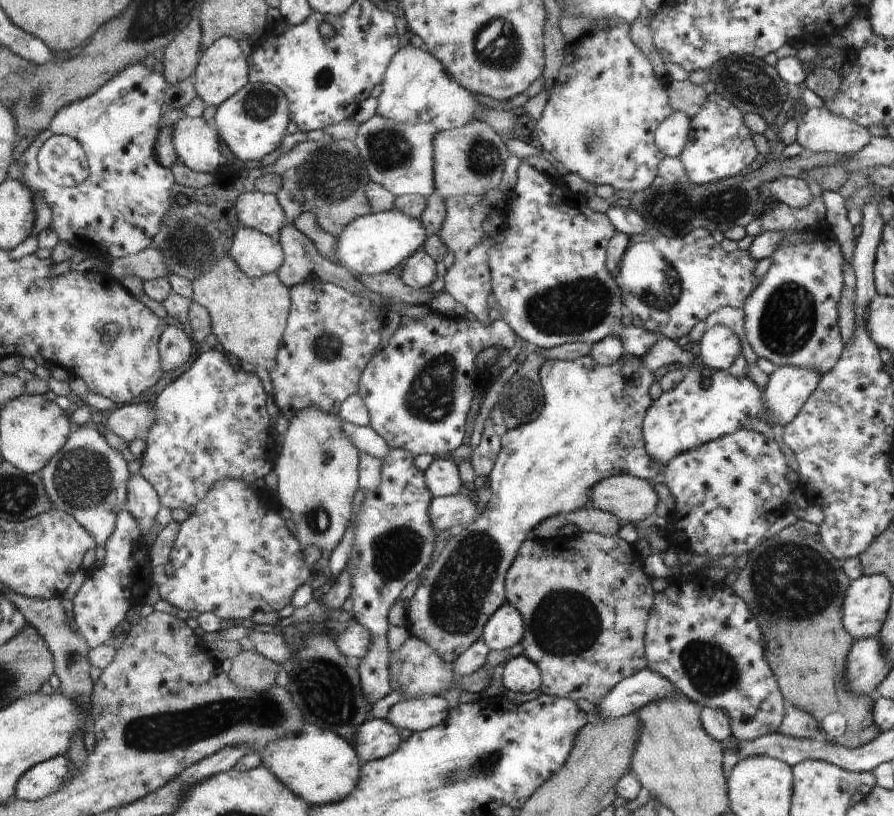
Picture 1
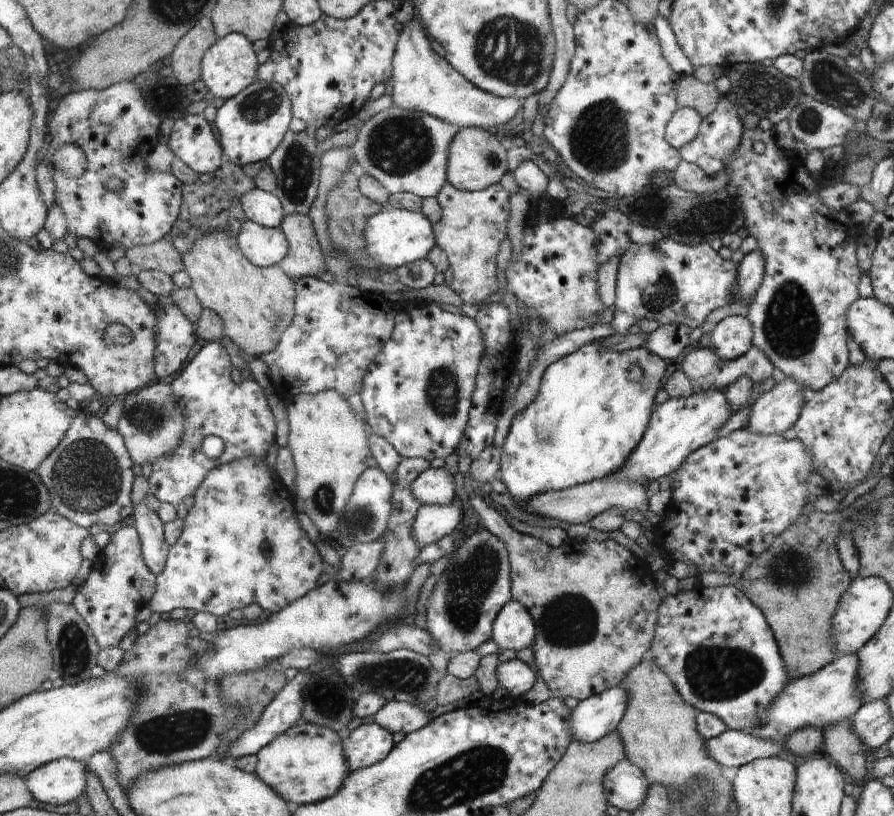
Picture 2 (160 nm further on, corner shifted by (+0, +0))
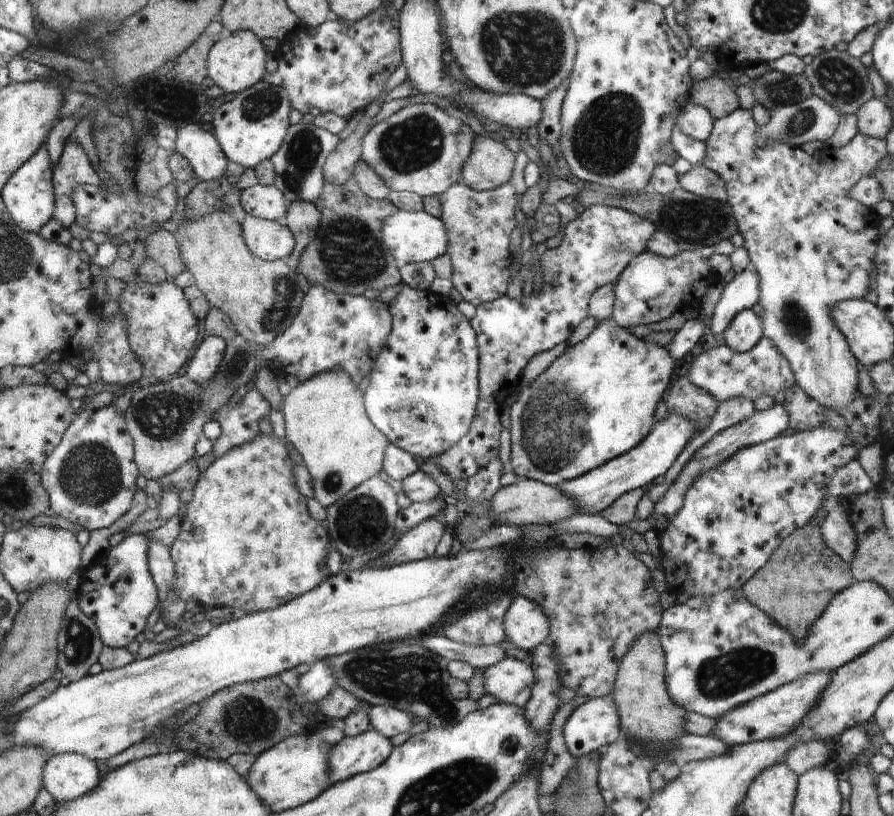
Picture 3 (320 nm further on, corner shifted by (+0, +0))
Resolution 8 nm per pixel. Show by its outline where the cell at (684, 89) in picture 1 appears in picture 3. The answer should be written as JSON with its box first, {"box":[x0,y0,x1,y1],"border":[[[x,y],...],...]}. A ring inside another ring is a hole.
{"box":[688,75,740,120],"border":[[[718,75],[706,80],[693,80],[688,100],[689,103],[705,107],[715,120],[729,116],[740,108],[735,90]]]}

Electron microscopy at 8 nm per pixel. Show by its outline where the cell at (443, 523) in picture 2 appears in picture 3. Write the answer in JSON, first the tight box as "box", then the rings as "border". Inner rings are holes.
{"box":[372,518,445,567],"border":[[[432,518],[410,528],[396,542],[386,556],[373,557],[372,567],[386,567],[390,564],[402,565],[423,559],[433,558],[445,527]]]}

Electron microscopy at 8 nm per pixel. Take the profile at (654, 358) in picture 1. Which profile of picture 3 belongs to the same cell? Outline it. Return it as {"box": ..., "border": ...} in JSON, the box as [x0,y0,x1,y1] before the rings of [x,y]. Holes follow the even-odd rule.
{"box":[685,337,796,403],"border":[[[763,337],[754,348],[747,352],[734,352],[728,346],[710,348],[696,358],[689,358],[685,376],[691,384],[708,392],[718,403],[742,396],[754,401],[762,394],[775,396],[796,384],[796,376],[790,370],[789,362],[778,352],[778,346],[770,338]]]}

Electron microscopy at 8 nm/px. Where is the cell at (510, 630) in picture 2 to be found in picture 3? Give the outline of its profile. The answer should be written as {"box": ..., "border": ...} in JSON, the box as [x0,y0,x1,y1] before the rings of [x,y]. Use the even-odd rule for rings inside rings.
{"box":[502,595,550,652],"border":[[[520,595],[514,598],[502,626],[506,630],[506,641],[528,652],[547,642],[550,635],[549,618],[542,606]]]}

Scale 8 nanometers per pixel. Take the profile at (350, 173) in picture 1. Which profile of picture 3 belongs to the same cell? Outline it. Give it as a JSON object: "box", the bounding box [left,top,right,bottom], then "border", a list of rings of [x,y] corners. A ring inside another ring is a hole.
{"box":[296,180,402,295],"border":[[[350,180],[344,185],[327,186],[318,204],[324,212],[322,224],[296,269],[308,284],[322,284],[341,294],[364,295],[366,290],[383,291],[402,283],[396,260],[382,242],[382,222],[399,212],[393,203],[388,199],[369,198],[354,180]]]}

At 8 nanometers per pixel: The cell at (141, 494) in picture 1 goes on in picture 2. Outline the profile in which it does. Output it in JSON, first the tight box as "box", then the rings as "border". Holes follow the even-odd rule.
{"box":[131,501,169,574],"border":[[[142,501],[136,505],[131,515],[133,526],[137,530],[141,542],[141,553],[152,574],[160,574],[165,567],[169,546],[163,535],[163,522],[158,513]]]}

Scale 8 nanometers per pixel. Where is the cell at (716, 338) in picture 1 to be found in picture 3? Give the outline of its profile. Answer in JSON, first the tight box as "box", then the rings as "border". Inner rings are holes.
{"box":[722,309,763,352],"border":[[[758,309],[741,311],[732,318],[732,322],[722,332],[724,344],[734,352],[747,352],[763,338],[762,318]]]}

